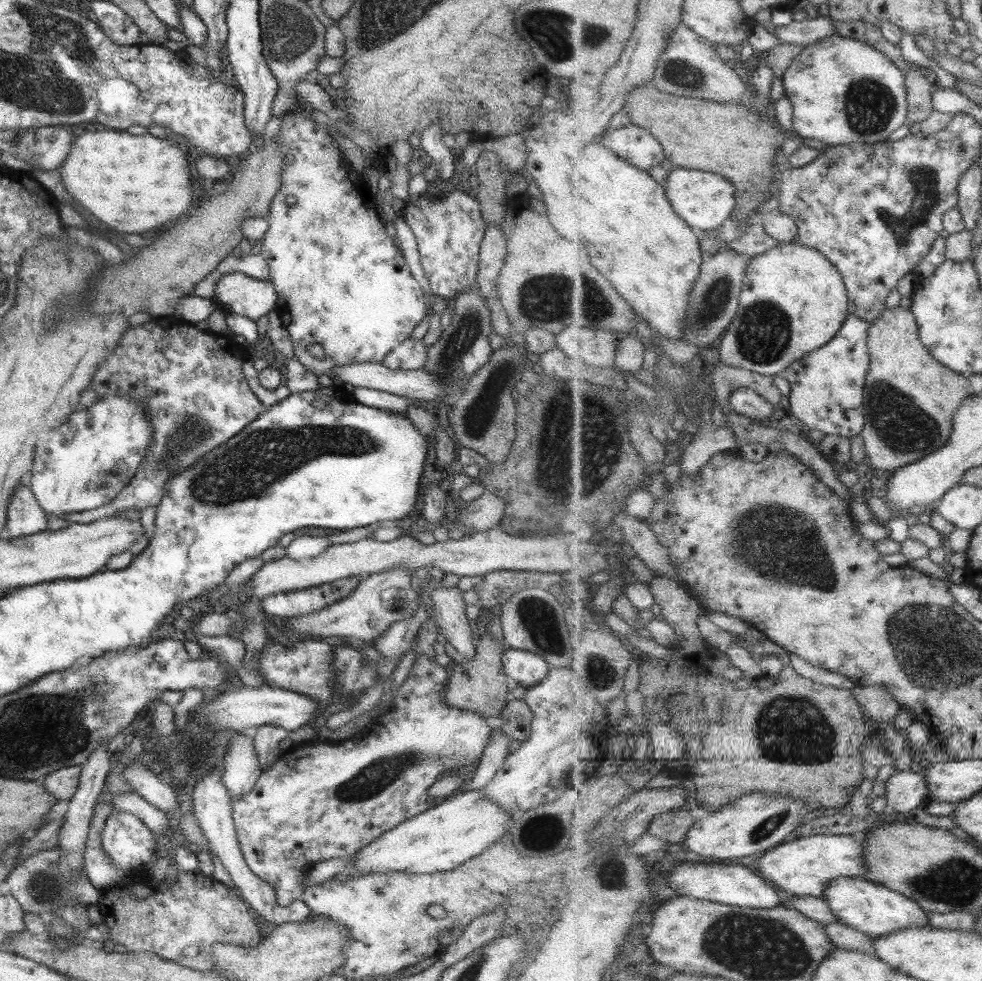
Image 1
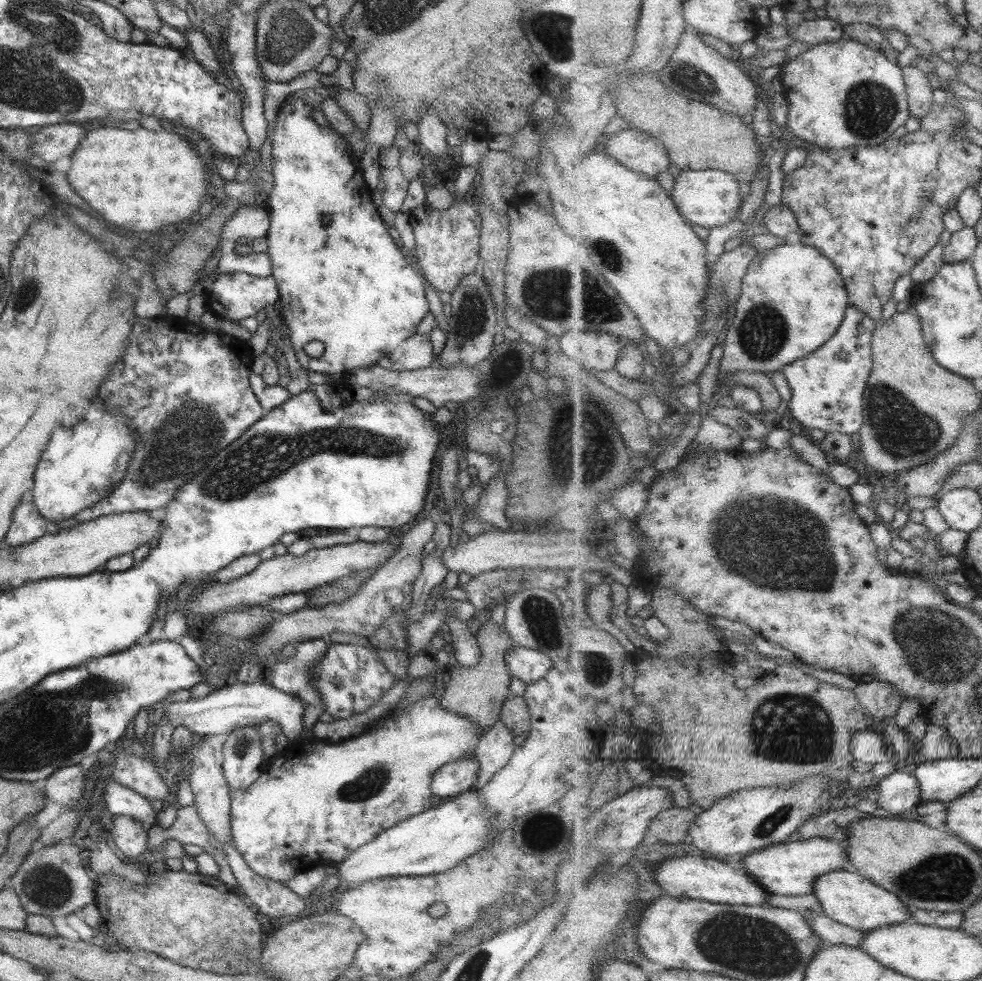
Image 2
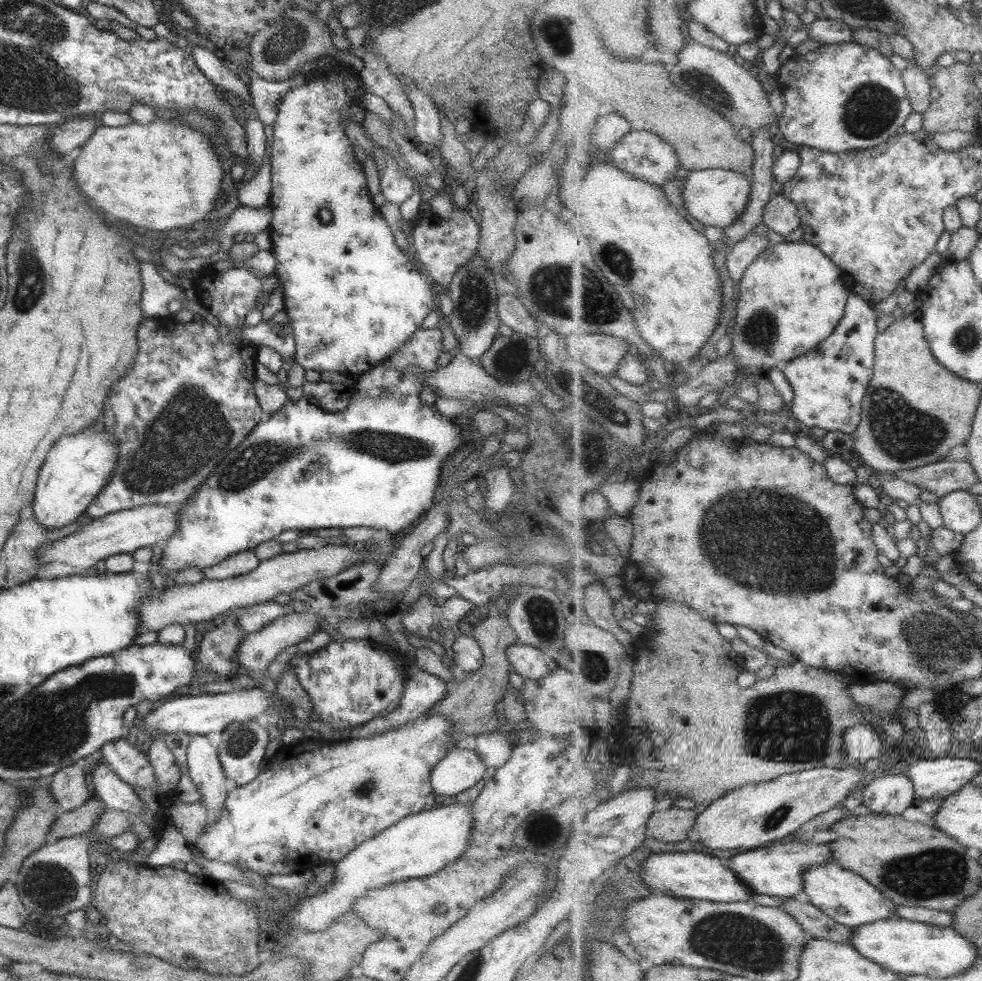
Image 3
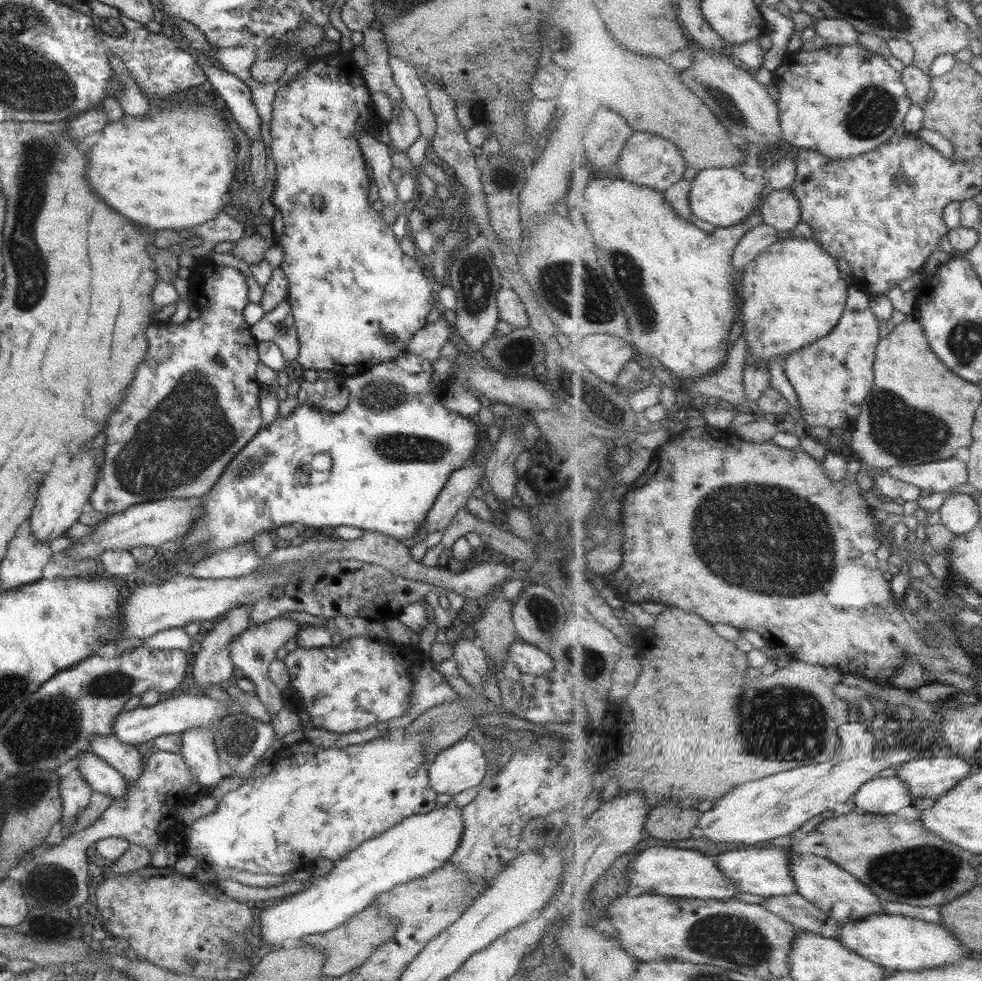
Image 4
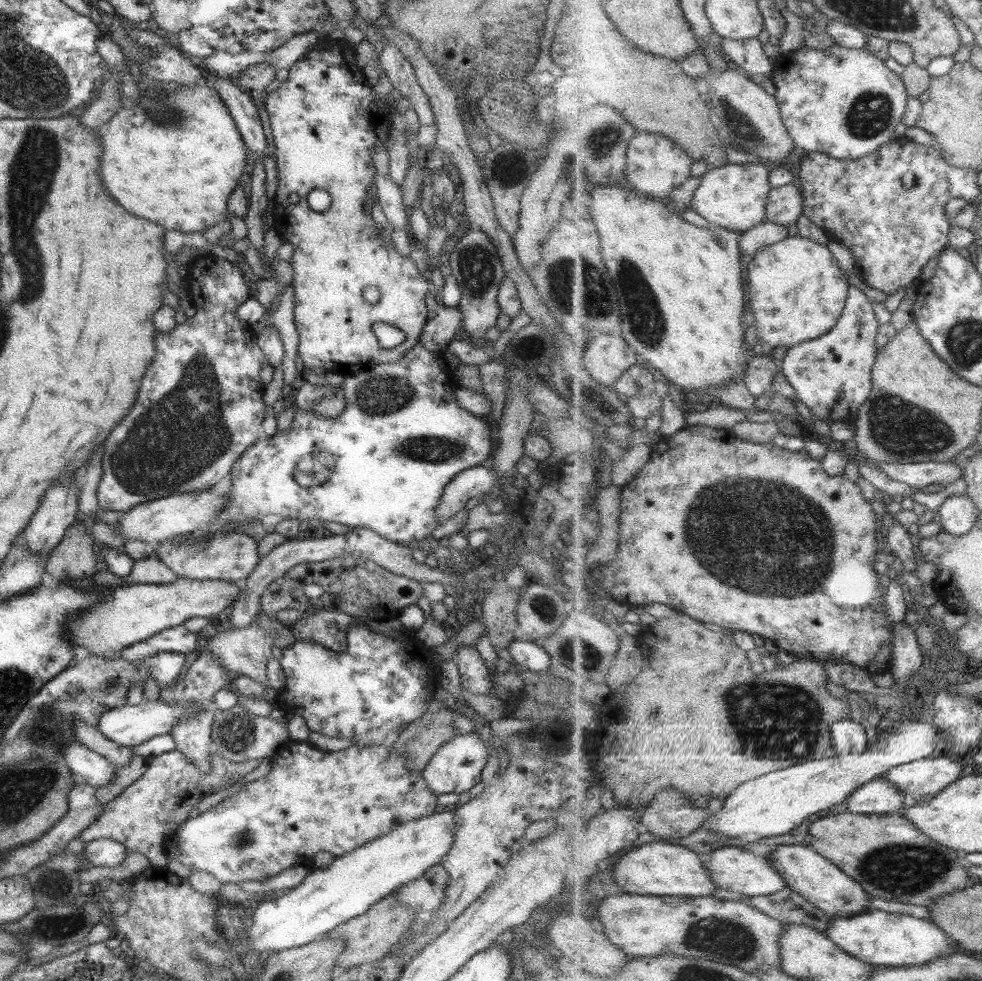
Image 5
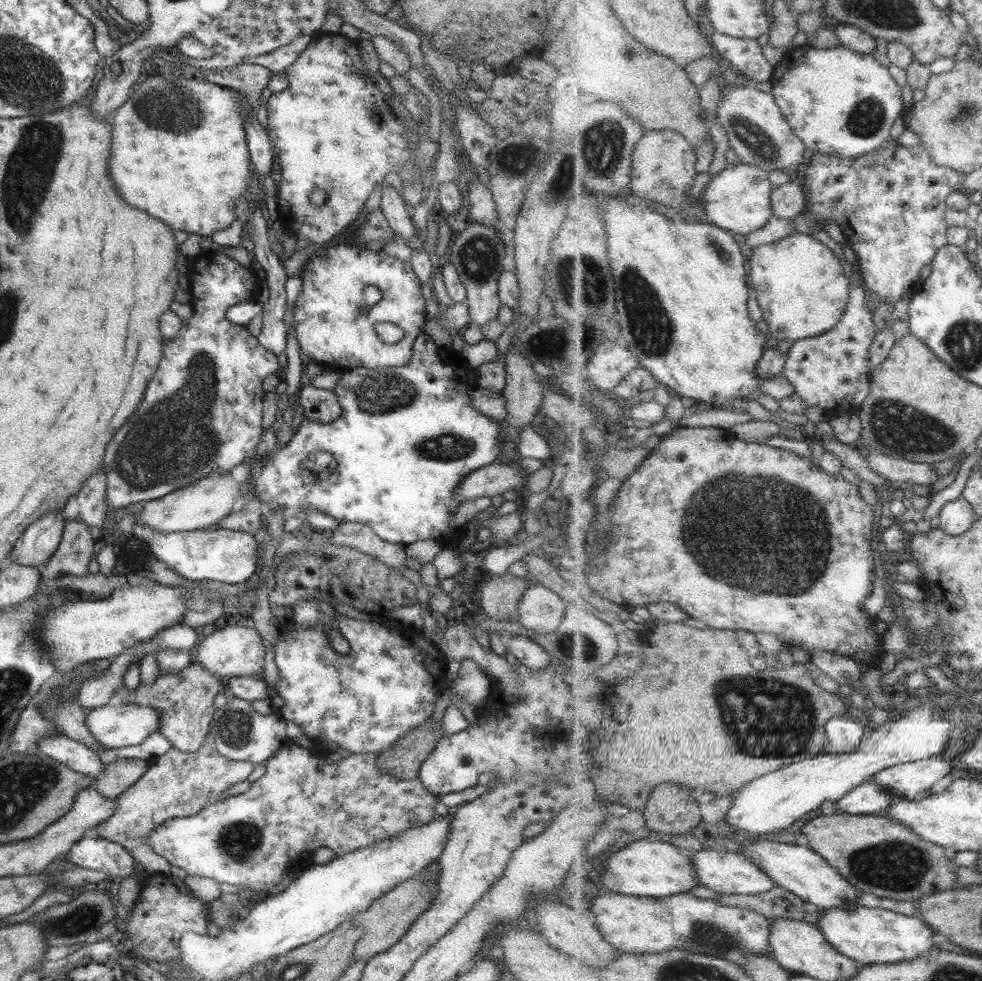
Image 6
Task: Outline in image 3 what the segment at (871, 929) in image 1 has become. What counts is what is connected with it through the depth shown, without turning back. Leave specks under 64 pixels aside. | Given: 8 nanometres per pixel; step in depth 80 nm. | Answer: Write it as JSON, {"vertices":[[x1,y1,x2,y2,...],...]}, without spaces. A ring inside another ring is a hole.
{"vertices":[[836,861,808,868,804,880,804,896,808,897,808,901,847,927,854,929,865,924,873,924,876,920,900,917,899,904,875,888,866,877,843,868]]}

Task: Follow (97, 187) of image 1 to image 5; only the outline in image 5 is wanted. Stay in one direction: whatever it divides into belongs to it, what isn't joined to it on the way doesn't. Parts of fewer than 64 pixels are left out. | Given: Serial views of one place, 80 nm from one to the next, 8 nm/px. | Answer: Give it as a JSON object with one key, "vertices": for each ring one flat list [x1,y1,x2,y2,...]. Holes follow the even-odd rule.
{"vertices":[[146,83,141,86,137,103,130,107,120,107,120,109,105,123,101,129,101,140,103,140,103,154,101,154,101,180,105,190,119,202,119,206,125,206,129,214,149,218,157,226,163,226,165,230,177,230,181,233,192,233,207,230,210,226,218,222,229,219,228,200,229,196,237,186,241,185,240,179,244,177,245,150,244,142,239,134,234,120,230,117,226,104,221,100,218,92,211,86,205,84,177,84,172,92,165,91,164,84]]}

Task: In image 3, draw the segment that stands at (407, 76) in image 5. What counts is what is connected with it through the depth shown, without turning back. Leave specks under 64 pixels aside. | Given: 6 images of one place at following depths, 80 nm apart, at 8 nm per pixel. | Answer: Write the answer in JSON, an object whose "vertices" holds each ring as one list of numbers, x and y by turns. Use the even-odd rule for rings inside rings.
{"vertices":[[401,77,400,82,404,84,404,92,409,99,414,112,414,135,415,143,438,145,440,141,440,120,438,108,412,81,411,77]]}

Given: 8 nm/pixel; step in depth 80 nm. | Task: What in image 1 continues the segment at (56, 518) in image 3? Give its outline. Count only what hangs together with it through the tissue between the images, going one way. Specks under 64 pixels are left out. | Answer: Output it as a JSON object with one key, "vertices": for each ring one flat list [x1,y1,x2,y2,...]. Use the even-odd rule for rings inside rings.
{"vertices":[[108,392,89,407,71,416,47,434,41,434,35,445,32,469,26,483,45,514,61,517,63,514,90,511,110,502,134,475,138,462,151,440,150,420,142,412,142,404,130,396]]}

